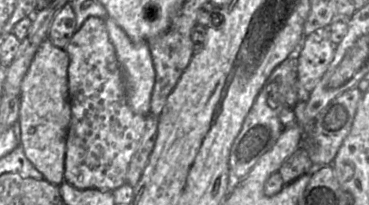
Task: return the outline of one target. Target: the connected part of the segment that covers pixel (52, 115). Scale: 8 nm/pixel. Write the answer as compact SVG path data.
M46 39L38 48L23 78L19 95L18 124L25 156L49 183L60 186L64 182L66 138L71 109L68 94L69 57Z

